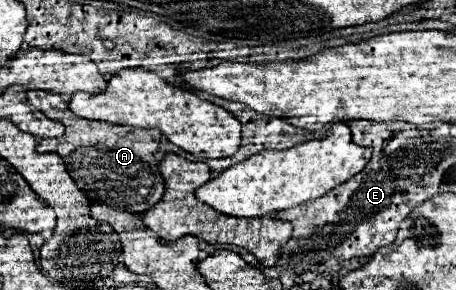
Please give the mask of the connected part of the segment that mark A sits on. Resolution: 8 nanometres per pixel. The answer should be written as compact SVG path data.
M28 90L26 98L32 106L44 112L48 118L66 126L60 138L46 138L36 144L38 152L56 152L64 158L66 168L78 188L92 204L106 204L112 208L142 214L150 210L164 194L164 180L158 170L154 152L160 144L160 130L156 128L128 128L116 124L104 124L96 120L82 120L74 116L60 94L44 90Z

